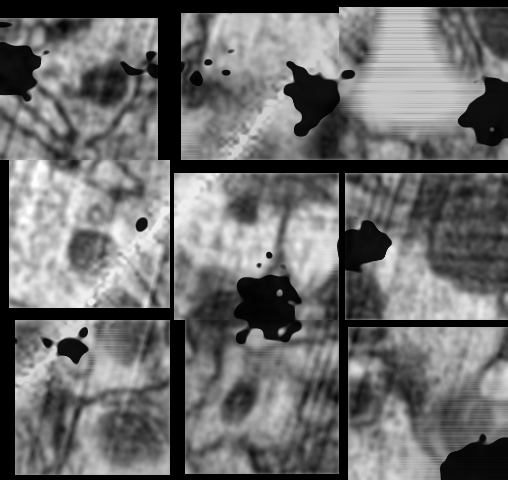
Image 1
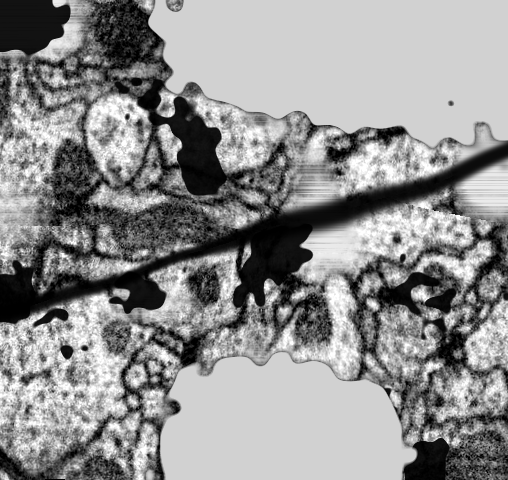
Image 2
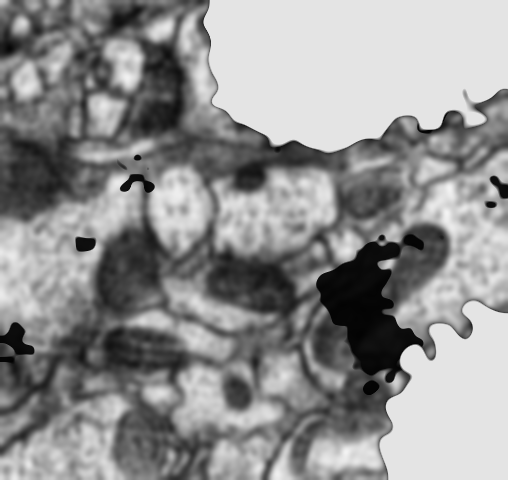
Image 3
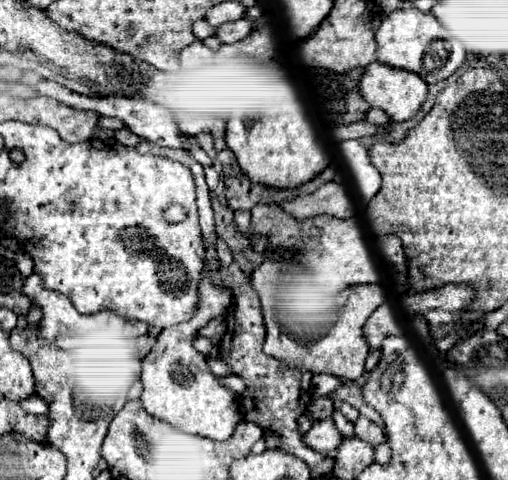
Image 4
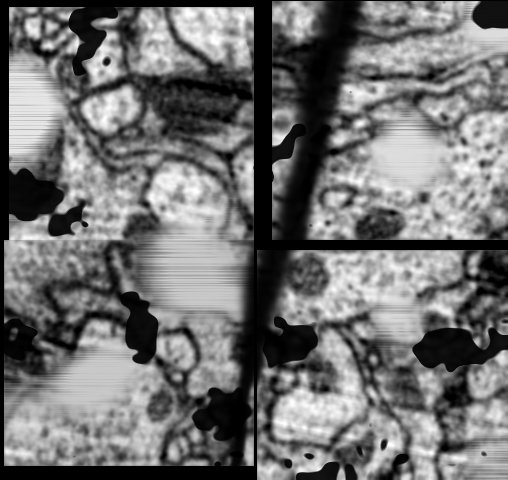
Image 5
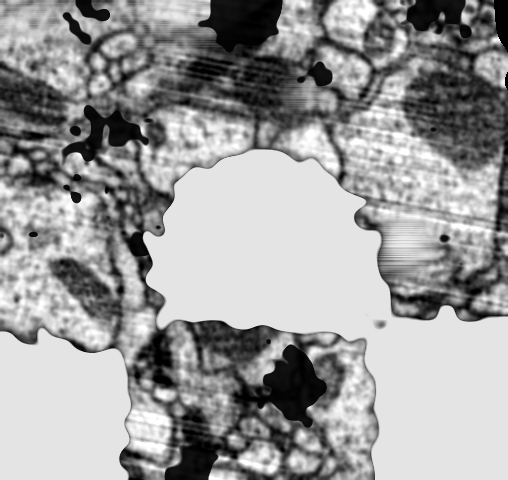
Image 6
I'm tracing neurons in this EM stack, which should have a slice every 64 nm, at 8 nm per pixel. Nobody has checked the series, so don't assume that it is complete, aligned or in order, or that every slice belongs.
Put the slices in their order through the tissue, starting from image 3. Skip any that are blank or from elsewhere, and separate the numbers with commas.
3, 1, 2, 5, 4, 6

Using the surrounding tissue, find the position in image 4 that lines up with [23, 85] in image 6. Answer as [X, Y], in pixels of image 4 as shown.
[108, 52]

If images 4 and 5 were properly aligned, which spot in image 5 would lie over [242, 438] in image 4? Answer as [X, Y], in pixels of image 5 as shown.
[268, 438]

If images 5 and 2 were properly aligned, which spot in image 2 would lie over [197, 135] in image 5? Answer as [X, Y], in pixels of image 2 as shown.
[130, 64]

